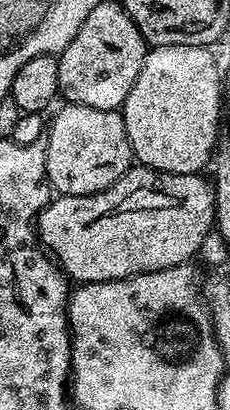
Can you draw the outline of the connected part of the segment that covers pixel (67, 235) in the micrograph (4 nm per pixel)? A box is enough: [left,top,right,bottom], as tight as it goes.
[36,164,214,283]

